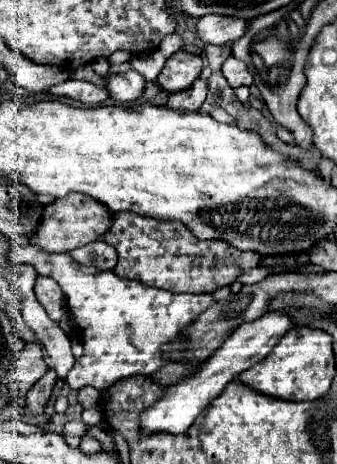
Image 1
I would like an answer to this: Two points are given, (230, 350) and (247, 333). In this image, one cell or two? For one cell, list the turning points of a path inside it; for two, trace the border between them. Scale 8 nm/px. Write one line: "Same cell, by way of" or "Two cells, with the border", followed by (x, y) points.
Same cell, by way of (236, 342)

